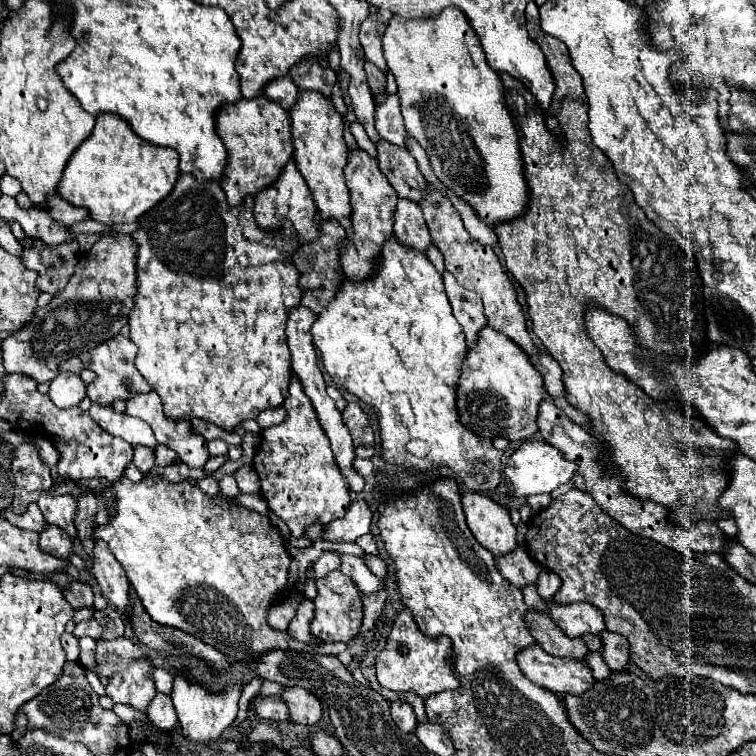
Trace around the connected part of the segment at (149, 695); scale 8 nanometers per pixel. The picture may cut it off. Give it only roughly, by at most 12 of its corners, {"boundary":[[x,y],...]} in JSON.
{"boundary":[[148,660],[110,676],[106,694],[146,710],[156,696]]}

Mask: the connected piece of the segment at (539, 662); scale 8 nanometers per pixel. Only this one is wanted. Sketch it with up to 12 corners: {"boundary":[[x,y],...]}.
{"boundary":[[540,646],[518,654],[528,680],[562,696],[596,682],[586,662],[554,658]]}

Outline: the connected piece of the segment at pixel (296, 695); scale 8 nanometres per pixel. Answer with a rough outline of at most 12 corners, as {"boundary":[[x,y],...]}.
{"boundary":[[286,688],[290,720],[316,726],[320,700],[304,688]]}

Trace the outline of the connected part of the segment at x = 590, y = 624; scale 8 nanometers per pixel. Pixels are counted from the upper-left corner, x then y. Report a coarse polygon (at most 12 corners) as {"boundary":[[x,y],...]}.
{"boundary":[[588,602],[550,606],[570,638],[604,632],[604,616]]}

